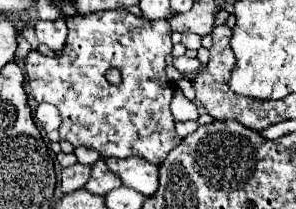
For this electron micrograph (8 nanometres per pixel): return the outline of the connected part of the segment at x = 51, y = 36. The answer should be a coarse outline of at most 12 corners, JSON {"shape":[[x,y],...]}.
{"shape":[[63,19],[37,21],[35,35],[53,51],[67,39]]}

